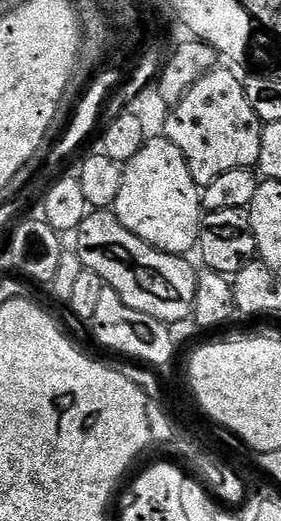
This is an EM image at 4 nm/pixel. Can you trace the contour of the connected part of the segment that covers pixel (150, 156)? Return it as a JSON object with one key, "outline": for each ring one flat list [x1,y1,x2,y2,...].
{"outline":[[164,136,147,137,145,144,132,156,132,160,125,163,122,171,122,183,120,184,120,196,116,196,112,212,140,240,144,240,148,245,154,246,157,250,163,250,165,254,189,255,189,250,193,251,198,245,198,233,202,227,202,195,200,188,192,180,192,172,188,172,188,164,184,160,184,152,176,148]]}

